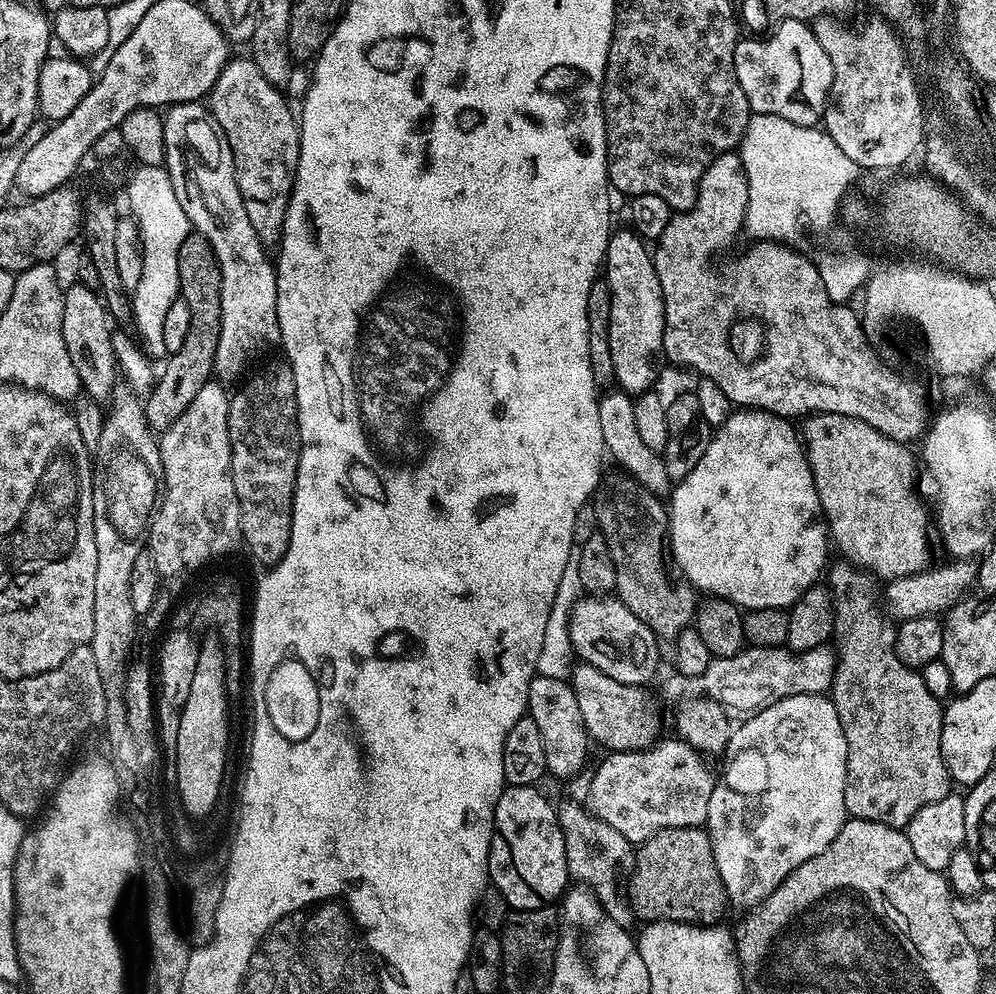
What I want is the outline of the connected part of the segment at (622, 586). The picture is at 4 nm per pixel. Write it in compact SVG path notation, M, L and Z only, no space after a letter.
M631 478L616 480L612 485L601 487L595 493L594 505L599 524L599 535L606 538L612 551L614 566L616 567L616 591L618 599L630 609L642 622L648 624L648 629L656 635L656 640L663 649L665 661L672 662L676 658L673 647L682 634L693 623L698 607L698 593L683 575L678 571L670 551L668 538L668 508L659 495L646 490L638 481Z

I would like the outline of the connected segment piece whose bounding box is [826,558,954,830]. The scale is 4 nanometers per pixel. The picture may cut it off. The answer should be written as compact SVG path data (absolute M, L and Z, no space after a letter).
M840 558L834 564L826 572L826 587L832 594L832 640L836 654L830 695L834 710L838 710L838 718L842 722L842 734L846 734L848 753L844 810L851 819L882 822L891 828L904 830L907 829L910 818L918 810L922 810L922 806L938 802L938 798L949 795L954 788L954 781L948 775L948 767L940 749L944 717L942 701L934 698L930 690L926 690L926 682L922 682L917 669L906 666L898 658L897 625L892 624L893 617L882 603L881 581L871 571L853 564L847 558Z

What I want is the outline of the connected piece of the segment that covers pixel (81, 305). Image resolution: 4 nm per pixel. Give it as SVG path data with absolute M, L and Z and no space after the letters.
M72 282L69 288L65 287L63 295L62 337L65 339L65 348L70 354L70 362L78 372L80 387L89 400L111 401L117 391L115 388L116 380L118 382L118 369L114 347L111 345L114 324L108 315L107 307L98 295L97 289L87 288L79 282Z

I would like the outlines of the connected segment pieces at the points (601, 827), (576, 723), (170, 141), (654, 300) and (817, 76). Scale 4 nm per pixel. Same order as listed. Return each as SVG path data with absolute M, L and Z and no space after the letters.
M583 803L580 804L560 804L556 817L562 826L562 834L566 842L566 866L569 877L581 885L587 886L596 897L600 899L600 904L618 926L631 929L632 923L637 923L638 917L635 908L632 907L632 897L630 895L630 885L632 882L632 872L636 868L636 848L614 826L606 826L598 817L592 815Z
M539 674L533 676L528 684L527 715L534 718L542 733L542 746L546 750L546 766L551 775L572 776L580 771L588 760L590 739L583 725L578 701L568 680L546 678Z
M200 102L173 104L163 113L163 118L166 142L164 165L174 186L174 194L178 194L182 210L186 210L189 225L203 234L210 242L210 246L214 246L214 254L218 258L222 274L222 318L218 334L218 350L214 354L212 371L217 381L227 382L226 380L236 379L239 381L249 371L247 368L267 348L277 347L280 344L276 309L276 270L270 256L268 260L267 254L264 253L266 251L264 241L254 230L250 217L246 214L246 202L242 198L242 190L238 190L238 178L230 142L226 142L224 131L220 129L211 112Z
M617 227L608 240L602 272L612 295L608 331L612 375L629 394L647 392L655 385L656 363L661 363L664 350L664 299L649 245L631 227Z
M784 20L763 38L748 39L752 40L736 41L734 70L753 113L786 118L786 122L807 128L819 125L828 104L834 66L830 66L830 54L822 50L811 27L802 20Z

